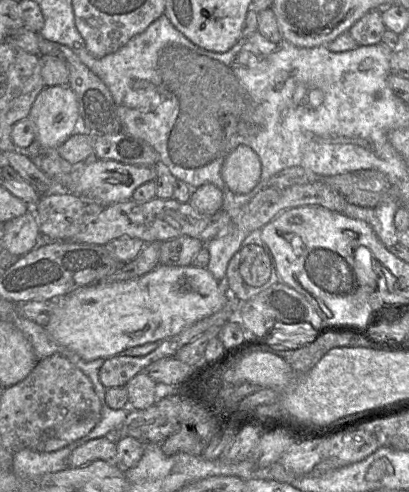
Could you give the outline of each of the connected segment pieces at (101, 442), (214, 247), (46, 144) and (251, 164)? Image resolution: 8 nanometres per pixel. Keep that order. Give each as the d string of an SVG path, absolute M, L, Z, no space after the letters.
M106 437L90 440L72 451L68 467L77 468L97 460L119 465L116 443Z
M237 227L204 244L209 251L209 263L206 268L217 280L225 284L228 263L248 235L247 231Z
M69 85L45 87L34 101L29 116L36 127L36 138L45 151L56 151L80 125L80 111L76 94Z
M241 144L226 156L221 176L232 192L247 194L259 183L261 171L258 154L251 147Z

